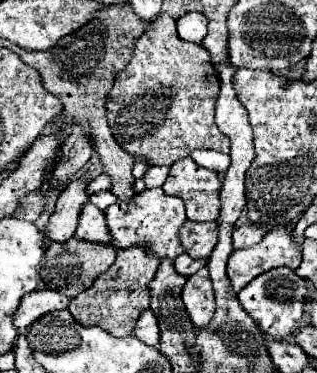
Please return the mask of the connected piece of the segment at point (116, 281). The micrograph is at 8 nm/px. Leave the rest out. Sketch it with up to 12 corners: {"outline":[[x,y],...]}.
{"outline":[[117,250],[111,268],[71,300],[81,326],[121,338],[149,308],[159,258]]}

